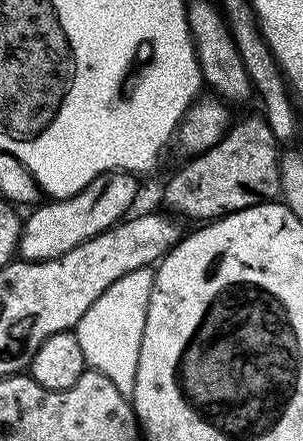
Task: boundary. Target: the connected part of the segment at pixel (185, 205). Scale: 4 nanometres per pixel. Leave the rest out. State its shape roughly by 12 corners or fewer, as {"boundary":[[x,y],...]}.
{"boundary":[[262,115],[232,123],[163,188],[210,222],[280,195],[280,141]]}

